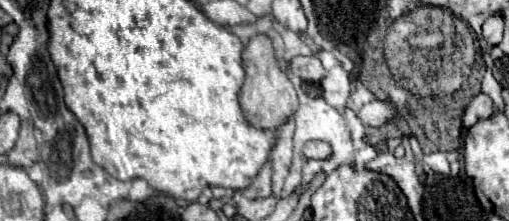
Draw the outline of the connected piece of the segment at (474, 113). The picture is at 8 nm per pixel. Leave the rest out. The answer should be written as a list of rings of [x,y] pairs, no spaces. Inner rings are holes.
[[[477,94],[471,102],[469,102],[469,106],[465,108],[465,114],[463,114],[463,126],[465,128],[471,128],[477,120],[481,120],[481,118],[489,118],[493,114],[493,102],[491,102],[491,98],[487,96],[487,94]]]

